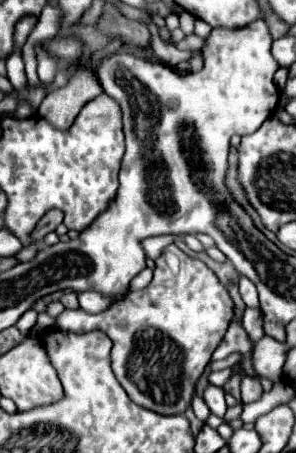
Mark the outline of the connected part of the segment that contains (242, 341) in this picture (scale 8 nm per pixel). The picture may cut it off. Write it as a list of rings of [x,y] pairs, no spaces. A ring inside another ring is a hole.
[[[234,318],[234,320],[230,322],[230,328],[228,328],[222,344],[216,348],[212,360],[222,360],[222,358],[226,358],[226,356],[230,356],[230,354],[236,352],[236,354],[240,354],[242,360],[244,360],[244,370],[246,370],[246,374],[248,374],[250,378],[258,378],[258,374],[256,374],[256,370],[254,370],[254,366],[252,366],[252,350],[254,350],[254,344],[252,344],[250,336],[246,334],[242,322],[240,322],[238,318]]]

